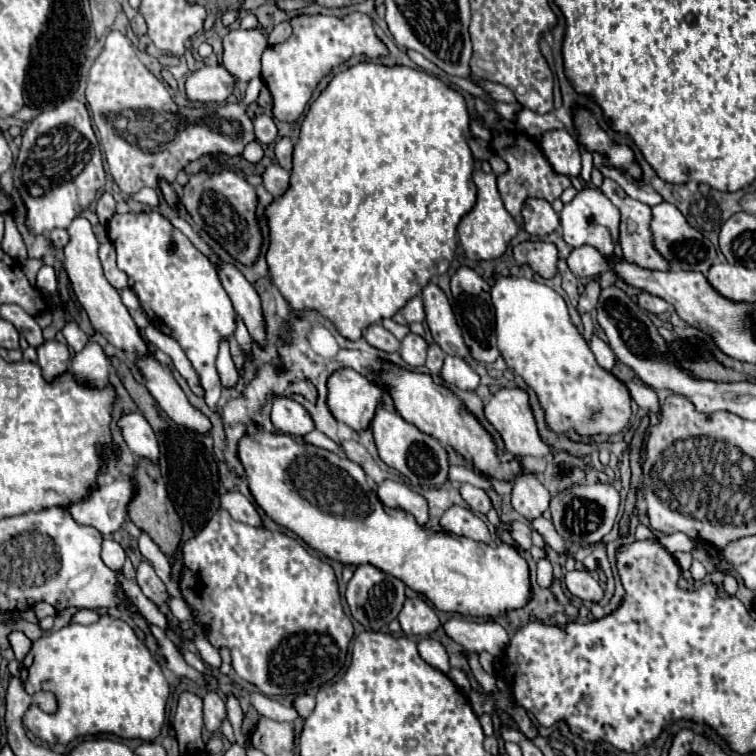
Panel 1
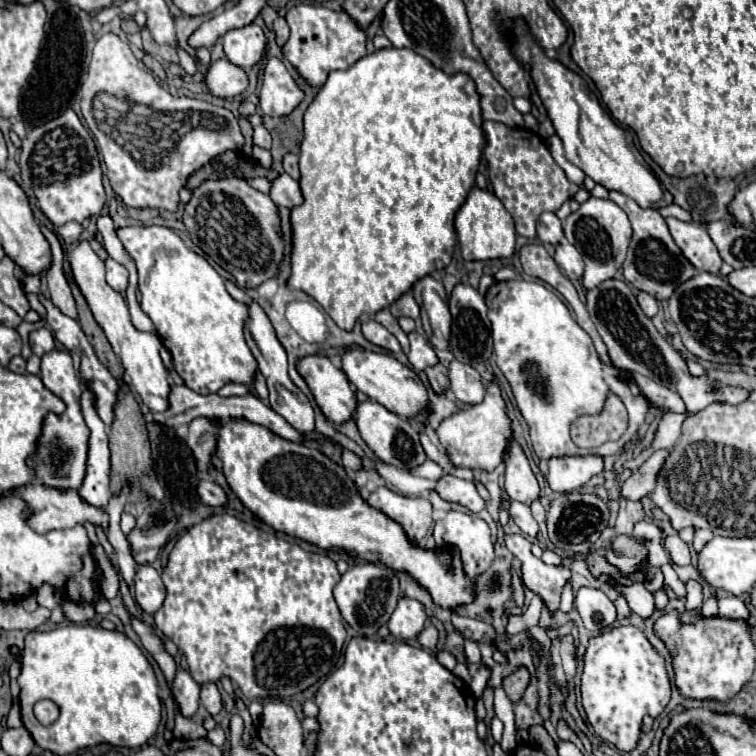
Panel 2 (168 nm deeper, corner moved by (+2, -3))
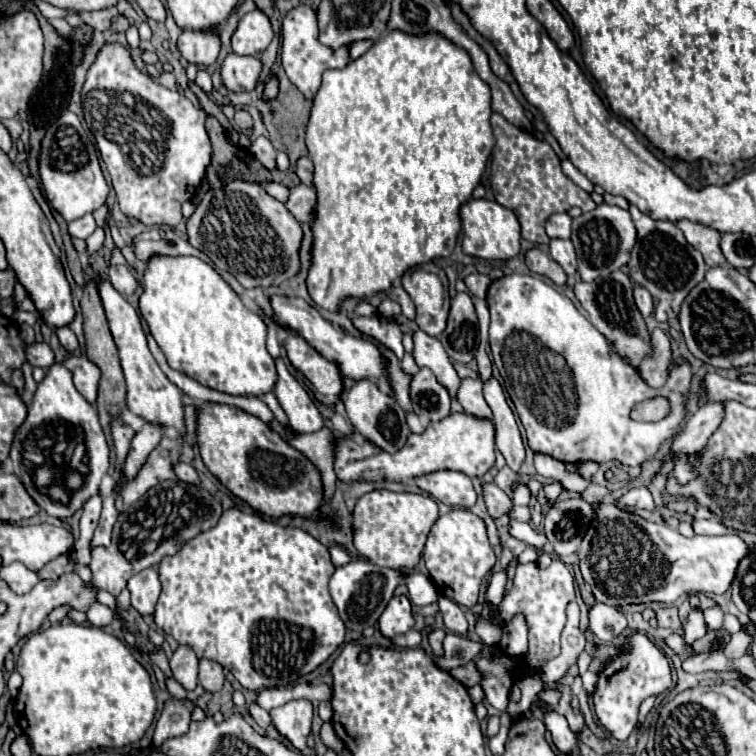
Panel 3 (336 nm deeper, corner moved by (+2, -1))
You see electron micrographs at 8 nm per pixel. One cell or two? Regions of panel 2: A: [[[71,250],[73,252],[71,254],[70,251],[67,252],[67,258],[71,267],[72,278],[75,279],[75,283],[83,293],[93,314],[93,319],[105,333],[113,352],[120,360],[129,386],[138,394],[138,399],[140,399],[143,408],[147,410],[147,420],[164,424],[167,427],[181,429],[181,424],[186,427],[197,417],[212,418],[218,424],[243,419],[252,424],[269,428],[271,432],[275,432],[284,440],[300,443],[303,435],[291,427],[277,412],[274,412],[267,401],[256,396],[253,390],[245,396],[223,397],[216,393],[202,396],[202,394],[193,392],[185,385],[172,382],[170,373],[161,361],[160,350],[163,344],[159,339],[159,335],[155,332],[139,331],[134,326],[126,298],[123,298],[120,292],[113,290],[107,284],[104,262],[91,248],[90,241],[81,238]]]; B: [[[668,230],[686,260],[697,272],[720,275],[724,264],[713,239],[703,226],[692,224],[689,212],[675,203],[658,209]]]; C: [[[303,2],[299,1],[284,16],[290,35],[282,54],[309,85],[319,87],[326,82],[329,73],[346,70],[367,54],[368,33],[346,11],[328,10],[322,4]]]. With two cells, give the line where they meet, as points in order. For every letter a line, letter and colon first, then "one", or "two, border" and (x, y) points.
A: two, border (170, 380), (167, 394), (168, 406), (162, 411), (150, 410), (147, 412)
B: two, border (664, 217), (671, 215), (681, 220), (691, 221)
C: one

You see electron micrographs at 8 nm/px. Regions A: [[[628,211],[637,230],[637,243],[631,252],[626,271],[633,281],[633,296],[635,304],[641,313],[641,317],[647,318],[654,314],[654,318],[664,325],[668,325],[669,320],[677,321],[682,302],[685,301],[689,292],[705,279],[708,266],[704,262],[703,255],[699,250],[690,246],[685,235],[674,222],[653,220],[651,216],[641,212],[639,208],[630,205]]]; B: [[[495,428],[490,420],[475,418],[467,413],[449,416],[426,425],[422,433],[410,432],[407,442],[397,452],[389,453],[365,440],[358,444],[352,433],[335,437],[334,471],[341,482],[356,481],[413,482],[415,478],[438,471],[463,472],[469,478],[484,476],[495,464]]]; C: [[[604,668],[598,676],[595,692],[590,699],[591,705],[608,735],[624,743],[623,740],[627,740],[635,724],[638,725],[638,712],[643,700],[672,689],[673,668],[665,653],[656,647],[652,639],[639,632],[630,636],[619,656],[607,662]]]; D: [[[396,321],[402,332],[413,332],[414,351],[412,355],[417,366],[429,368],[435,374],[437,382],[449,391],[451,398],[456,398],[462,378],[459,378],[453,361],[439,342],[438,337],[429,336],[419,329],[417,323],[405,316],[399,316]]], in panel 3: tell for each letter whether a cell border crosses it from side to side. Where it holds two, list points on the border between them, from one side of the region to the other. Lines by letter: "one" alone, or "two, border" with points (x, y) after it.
A: two, border (633, 284), (642, 285), (650, 293), (653, 299), (653, 313)
B: one
C: one
D: one

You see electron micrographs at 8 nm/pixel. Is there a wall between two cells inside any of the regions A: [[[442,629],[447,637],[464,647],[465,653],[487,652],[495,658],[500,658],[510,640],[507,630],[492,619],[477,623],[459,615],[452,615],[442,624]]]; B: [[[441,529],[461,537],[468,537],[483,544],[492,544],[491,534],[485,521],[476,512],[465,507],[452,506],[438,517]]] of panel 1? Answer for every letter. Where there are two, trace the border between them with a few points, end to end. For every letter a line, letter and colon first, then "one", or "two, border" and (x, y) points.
A: one
B: one

